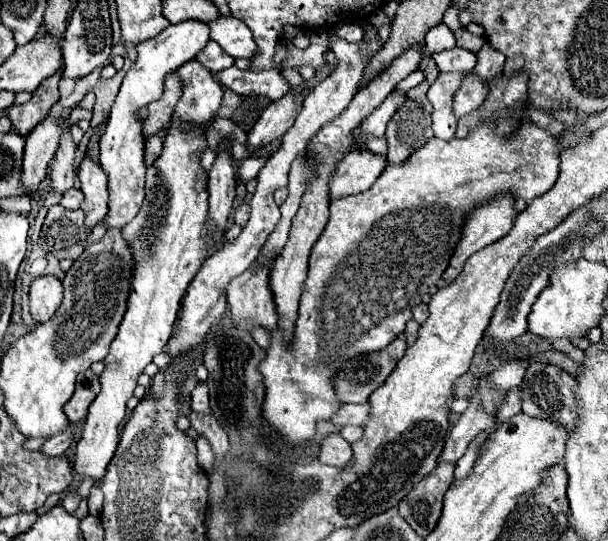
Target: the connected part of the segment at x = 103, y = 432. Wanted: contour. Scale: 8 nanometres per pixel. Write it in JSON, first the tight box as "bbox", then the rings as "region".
{"bbox":[73,59,223,481],"region":[[[195,59],[175,69],[175,75],[181,81],[183,95],[173,111],[173,125],[163,141],[159,159],[147,169],[145,201],[137,217],[121,229],[121,235],[133,253],[133,279],[131,295],[127,297],[127,311],[119,325],[117,337],[103,359],[105,369],[99,375],[101,393],[89,405],[83,433],[77,441],[73,457],[75,473],[95,481],[107,473],[107,465],[113,459],[121,437],[119,425],[125,419],[127,399],[137,387],[139,373],[143,373],[145,365],[149,365],[151,359],[165,349],[187,285],[199,271],[205,257],[215,253],[207,241],[207,171],[201,167],[201,155],[207,149],[207,139],[201,131],[211,123],[211,119],[217,117],[223,101],[223,89],[219,81]]]}

